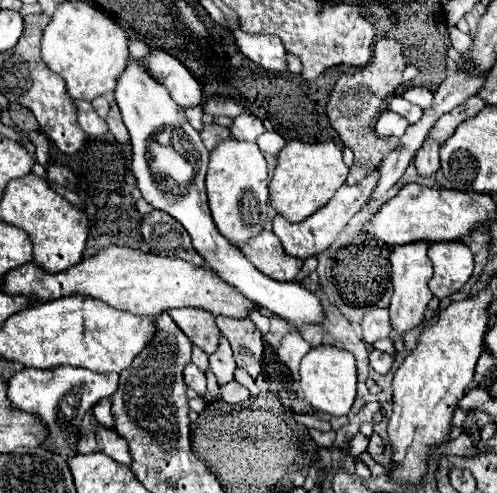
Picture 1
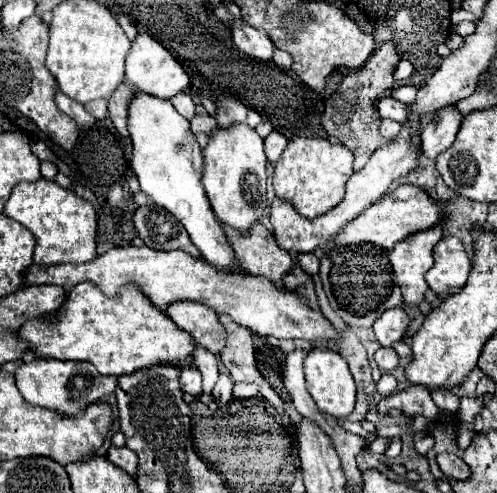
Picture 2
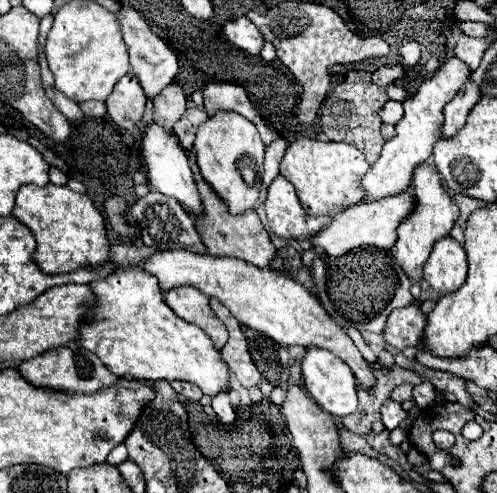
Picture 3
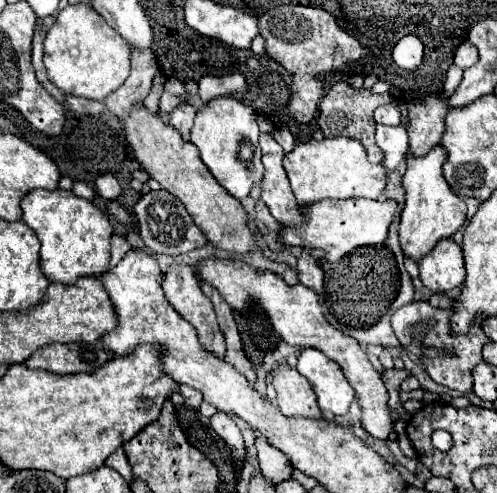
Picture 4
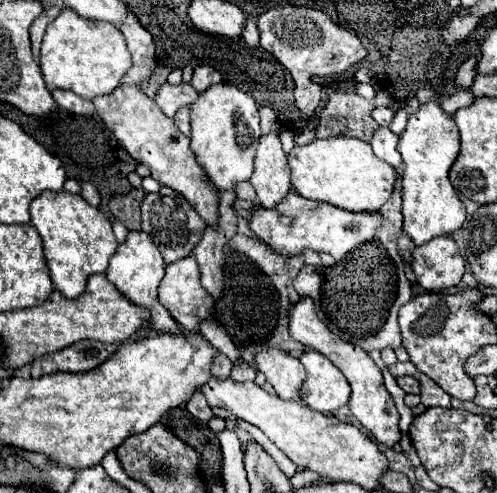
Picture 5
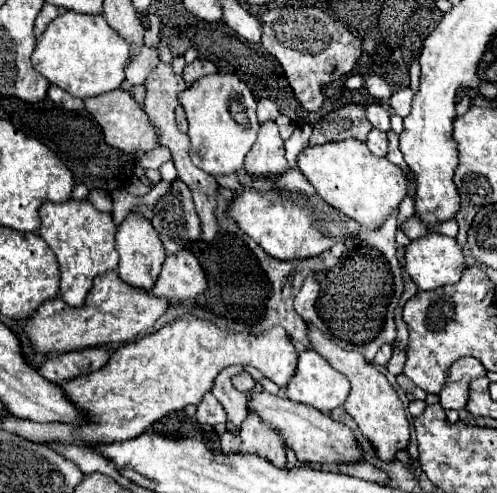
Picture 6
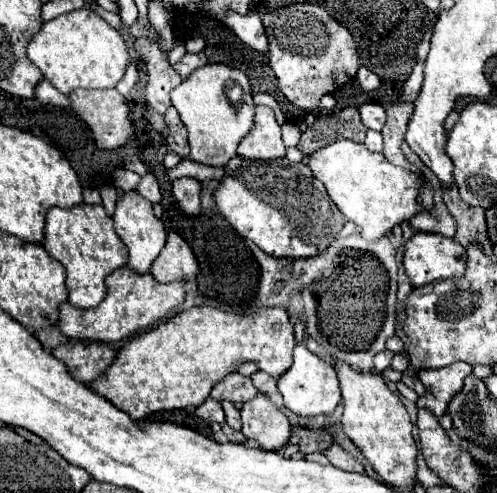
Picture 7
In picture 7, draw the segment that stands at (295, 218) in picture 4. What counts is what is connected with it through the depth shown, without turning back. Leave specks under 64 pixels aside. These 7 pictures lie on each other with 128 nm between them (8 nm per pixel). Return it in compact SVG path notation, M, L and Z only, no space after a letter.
M256 106L254 128L240 142L240 152L246 160L280 160L286 154L286 148L280 138L280 124L274 118L274 112L266 106Z

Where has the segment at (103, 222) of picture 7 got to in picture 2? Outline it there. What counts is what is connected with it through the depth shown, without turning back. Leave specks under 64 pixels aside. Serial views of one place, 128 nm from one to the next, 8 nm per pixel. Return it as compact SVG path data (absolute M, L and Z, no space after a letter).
M40 178L36 182L16 184L4 206L4 214L34 234L36 264L82 264L96 258L96 212L92 204L76 196L72 190L60 188L54 180Z

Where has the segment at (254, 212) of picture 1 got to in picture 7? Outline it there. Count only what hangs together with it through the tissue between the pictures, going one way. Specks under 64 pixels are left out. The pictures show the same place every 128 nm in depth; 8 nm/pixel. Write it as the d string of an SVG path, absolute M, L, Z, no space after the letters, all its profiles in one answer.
M206 64L172 90L172 104L188 128L190 160L206 166L226 166L238 150L242 138L254 126L254 100L248 78L226 64Z

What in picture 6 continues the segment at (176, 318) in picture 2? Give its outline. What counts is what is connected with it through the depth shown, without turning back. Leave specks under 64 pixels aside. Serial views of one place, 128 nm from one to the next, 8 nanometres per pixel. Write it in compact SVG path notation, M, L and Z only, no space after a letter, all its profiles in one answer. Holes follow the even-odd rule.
M188 250L178 252L176 256L166 256L162 272L158 276L152 294L164 298L172 304L190 304L208 290L204 280L204 270L196 256ZM228 366L224 368L216 380L214 380L214 388L212 388L212 394L218 398L218 402L224 406L226 414L228 414L228 420L236 426L240 426L244 422L244 418L248 416L248 410L246 410L246 396L240 394L230 378L234 374L238 374L242 370L242 366Z

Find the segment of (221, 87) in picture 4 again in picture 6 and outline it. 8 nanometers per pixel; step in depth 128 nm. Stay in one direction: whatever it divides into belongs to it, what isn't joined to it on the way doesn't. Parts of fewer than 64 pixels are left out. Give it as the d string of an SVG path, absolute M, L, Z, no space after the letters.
M194 60L192 64L188 64L186 68L184 68L184 80L186 80L186 84L188 86L192 86L200 76L204 76L206 74L206 70L204 70L204 66L202 66L202 62L200 60Z

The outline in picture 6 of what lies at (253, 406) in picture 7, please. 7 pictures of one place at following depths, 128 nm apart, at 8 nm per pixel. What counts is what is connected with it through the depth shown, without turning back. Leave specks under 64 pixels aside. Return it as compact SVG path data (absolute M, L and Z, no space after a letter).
M248 414L240 428L240 454L256 454L276 464L276 468L286 468L286 446L272 432L272 428L264 426L256 414Z

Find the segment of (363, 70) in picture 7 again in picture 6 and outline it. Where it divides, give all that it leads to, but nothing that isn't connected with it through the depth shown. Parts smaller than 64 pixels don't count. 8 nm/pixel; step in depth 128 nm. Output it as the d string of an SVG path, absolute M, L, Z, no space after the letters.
M377 74L365 75L364 88L378 100L388 101L392 96L388 83Z

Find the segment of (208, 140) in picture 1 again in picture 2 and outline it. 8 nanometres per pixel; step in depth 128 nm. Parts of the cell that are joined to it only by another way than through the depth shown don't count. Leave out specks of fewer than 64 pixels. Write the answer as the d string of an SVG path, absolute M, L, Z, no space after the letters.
M196 114L192 120L190 120L190 128L192 132L196 134L196 140L200 142L200 146L204 148L212 136L212 132L218 128L216 120L212 116L202 116L202 114Z

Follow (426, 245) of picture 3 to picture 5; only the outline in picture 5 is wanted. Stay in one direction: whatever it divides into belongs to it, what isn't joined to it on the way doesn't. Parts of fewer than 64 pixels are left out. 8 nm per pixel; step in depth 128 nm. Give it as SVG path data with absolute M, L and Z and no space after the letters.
M438 102L422 104L418 114L410 114L406 130L400 134L398 152L406 166L402 174L402 230L416 246L430 242L436 236L452 234L466 220L464 204L448 180L448 170L452 160L456 160L458 150L458 132L452 124L452 116L444 114Z

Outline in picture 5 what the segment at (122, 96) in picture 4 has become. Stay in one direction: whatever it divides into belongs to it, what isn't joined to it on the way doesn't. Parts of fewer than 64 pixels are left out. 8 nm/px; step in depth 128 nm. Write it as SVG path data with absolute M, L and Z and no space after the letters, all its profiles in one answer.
M136 16L132 20L128 20L128 24L124 24L124 28L120 28L120 32L126 38L126 44L132 54L132 62L134 62L134 66L122 78L122 84L142 84L152 76L152 72L156 68L152 34L140 26Z

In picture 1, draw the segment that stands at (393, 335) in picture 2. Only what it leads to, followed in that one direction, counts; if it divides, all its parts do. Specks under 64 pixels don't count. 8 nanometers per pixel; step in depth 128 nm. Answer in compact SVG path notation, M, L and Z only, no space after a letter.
M373 306L364 316L361 322L363 338L368 344L372 344L378 338L388 338L392 328L388 320L388 308Z

